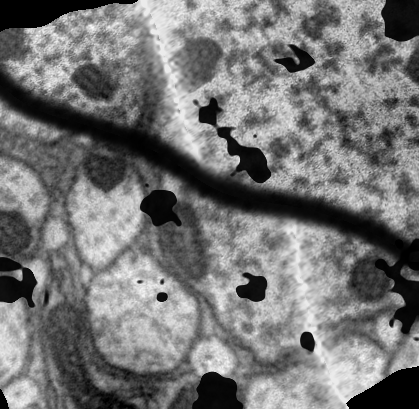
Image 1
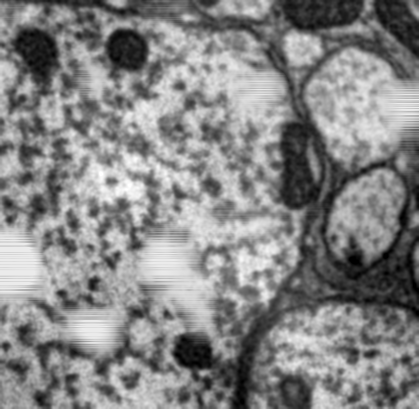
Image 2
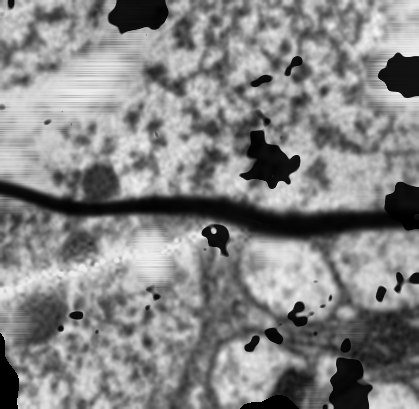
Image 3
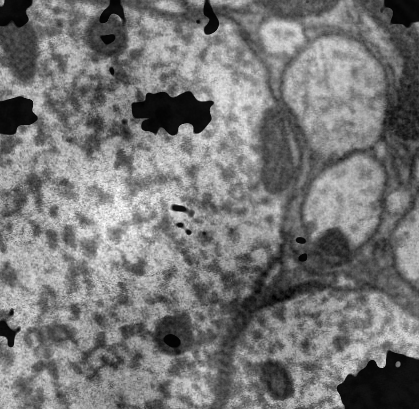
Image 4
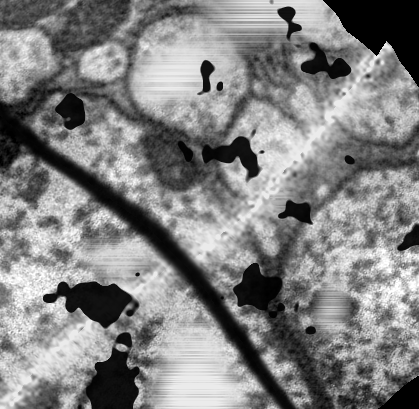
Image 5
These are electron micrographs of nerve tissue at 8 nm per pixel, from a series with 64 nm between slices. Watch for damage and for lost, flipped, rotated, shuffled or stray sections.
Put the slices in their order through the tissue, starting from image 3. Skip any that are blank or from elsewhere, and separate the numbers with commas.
3, 2, 4, 1, 5

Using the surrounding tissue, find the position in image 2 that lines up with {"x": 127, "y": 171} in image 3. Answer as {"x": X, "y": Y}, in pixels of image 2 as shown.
{"x": 188, "y": 320}

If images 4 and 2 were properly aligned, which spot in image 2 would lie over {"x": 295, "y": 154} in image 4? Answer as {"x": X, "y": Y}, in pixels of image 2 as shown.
{"x": 314, "y": 172}

